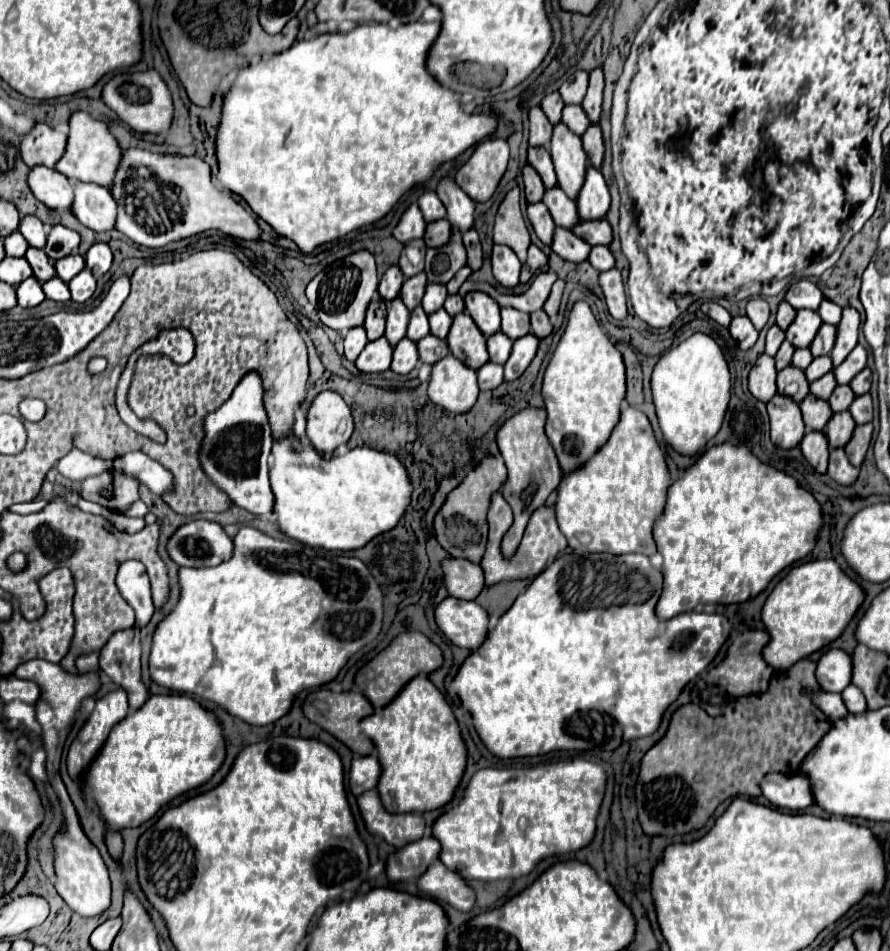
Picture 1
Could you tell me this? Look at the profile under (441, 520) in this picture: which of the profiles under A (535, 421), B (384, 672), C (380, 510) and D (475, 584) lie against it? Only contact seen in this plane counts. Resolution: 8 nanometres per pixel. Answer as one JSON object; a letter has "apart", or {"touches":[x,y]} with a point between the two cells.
{"A":{"touches":[506,469]},"B":"apart","C":"apart","D":{"touches":[465,559]}}

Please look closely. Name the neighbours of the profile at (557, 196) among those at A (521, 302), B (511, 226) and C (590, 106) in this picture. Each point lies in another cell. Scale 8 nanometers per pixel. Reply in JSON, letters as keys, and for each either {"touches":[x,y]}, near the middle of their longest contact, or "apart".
{"A":"apart","B":"apart","C":"apart"}

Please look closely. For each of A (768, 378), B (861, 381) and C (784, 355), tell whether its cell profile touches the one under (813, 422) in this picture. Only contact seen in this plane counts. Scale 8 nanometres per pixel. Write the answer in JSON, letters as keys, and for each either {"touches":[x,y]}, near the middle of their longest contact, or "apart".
{"A":"apart","B":"apart","C":"apart"}

